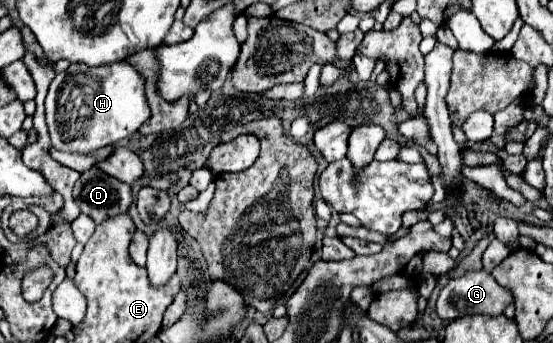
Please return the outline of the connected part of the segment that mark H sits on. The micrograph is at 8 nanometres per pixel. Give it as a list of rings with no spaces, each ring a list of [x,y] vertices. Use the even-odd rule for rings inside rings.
[[[114,61],[100,67],[88,67],[82,63],[72,63],[66,71],[58,73],[48,87],[46,95],[46,125],[52,139],[52,145],[62,151],[90,153],[98,147],[116,143],[124,137],[130,137],[138,127],[150,117],[150,107],[144,93],[144,77],[128,61]]]

